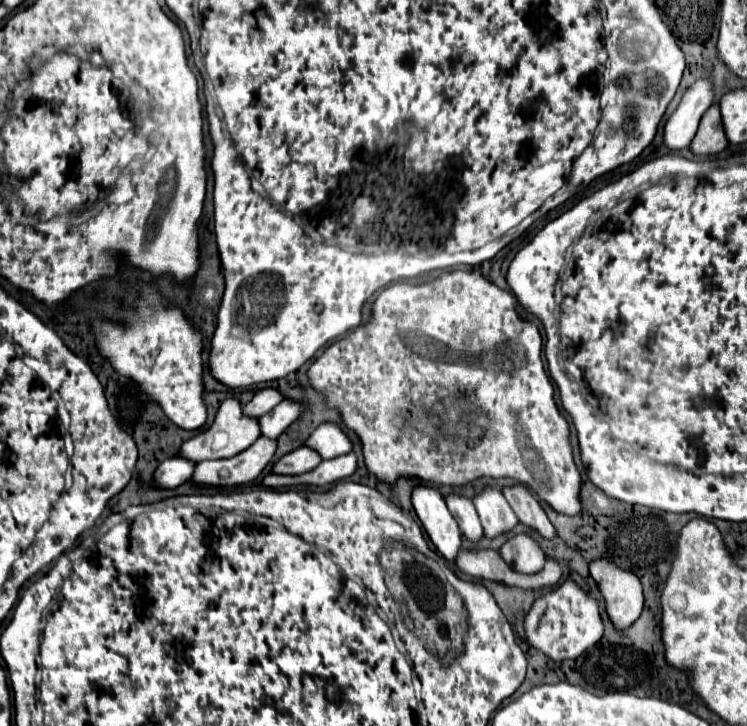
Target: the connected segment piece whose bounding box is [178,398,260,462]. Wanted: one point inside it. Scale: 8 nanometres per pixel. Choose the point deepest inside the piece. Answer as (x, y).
(231, 432)

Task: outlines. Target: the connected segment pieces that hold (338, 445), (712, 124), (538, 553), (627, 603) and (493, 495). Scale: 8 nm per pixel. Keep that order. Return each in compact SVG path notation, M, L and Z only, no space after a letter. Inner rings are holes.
M336 424L318 426L310 434L310 438L306 440L306 446L316 450L322 460L330 460L330 458L348 454L352 450L352 444L350 444L348 436Z
M710 106L700 120L700 128L692 140L690 150L696 156L714 156L722 152L726 146L728 146L728 140L724 134L722 118L720 118L720 108Z
M526 534L508 540L502 546L500 556L508 562L508 566L512 566L520 574L536 574L544 568L546 562L540 546Z
M598 558L590 564L590 576L604 598L606 612L614 628L624 630L632 626L644 606L642 584L636 574L614 566L606 558Z
M486 488L482 494L478 494L474 498L474 506L478 510L486 538L496 538L504 532L510 532L518 524L518 518L512 512L510 504L502 492L494 488Z

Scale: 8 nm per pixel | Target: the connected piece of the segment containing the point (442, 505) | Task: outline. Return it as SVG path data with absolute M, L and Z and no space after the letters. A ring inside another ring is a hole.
M428 486L414 488L412 504L414 504L414 510L416 510L426 534L430 536L432 544L436 546L436 550L448 562L454 564L456 554L462 548L462 534L458 530L454 516L448 512L446 502L438 494L438 490L428 488Z

